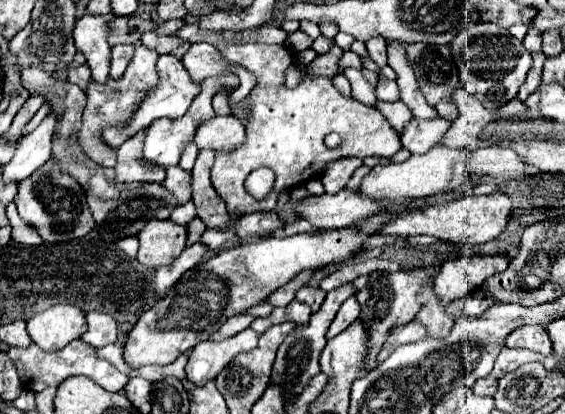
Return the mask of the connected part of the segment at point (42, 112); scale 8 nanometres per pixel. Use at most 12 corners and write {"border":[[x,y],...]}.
{"border":[[43,104],[23,128],[20,138],[32,132],[50,113]]}

